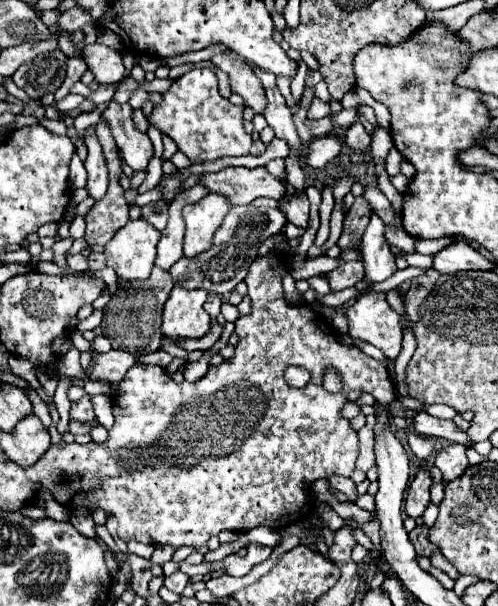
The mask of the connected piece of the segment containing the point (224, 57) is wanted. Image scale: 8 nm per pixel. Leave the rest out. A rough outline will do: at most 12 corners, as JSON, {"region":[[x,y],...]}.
{"region":[[234,53],[210,61],[228,73],[232,91],[254,113],[264,111],[264,87]]}

